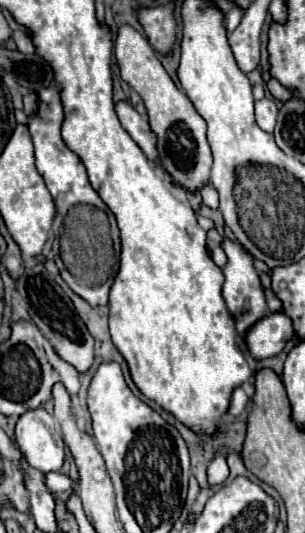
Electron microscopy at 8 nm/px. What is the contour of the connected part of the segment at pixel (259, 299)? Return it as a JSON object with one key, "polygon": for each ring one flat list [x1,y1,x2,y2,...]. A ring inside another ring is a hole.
{"polygon":[[225,239,223,249,225,249,227,259,229,259,225,269,223,269,223,275,225,275,223,299,227,303,227,309,229,309,231,317,235,319,235,329,237,329,239,337,243,339,247,329,267,313,267,303,265,303,265,295,263,295,263,287,261,287,259,275,257,275,257,271,253,267,253,259,241,249,239,243,231,243,231,241]]}

